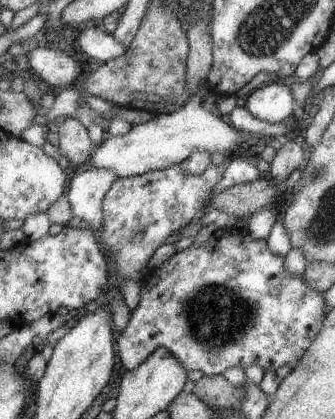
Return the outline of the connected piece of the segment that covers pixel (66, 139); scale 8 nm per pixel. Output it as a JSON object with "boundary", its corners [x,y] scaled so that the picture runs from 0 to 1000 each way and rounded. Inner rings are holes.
{"boundary":[[[221,277],[197,284],[173,313],[176,351],[215,391],[239,406],[248,391],[272,382],[284,363],[281,339],[263,320],[263,305]]]}

